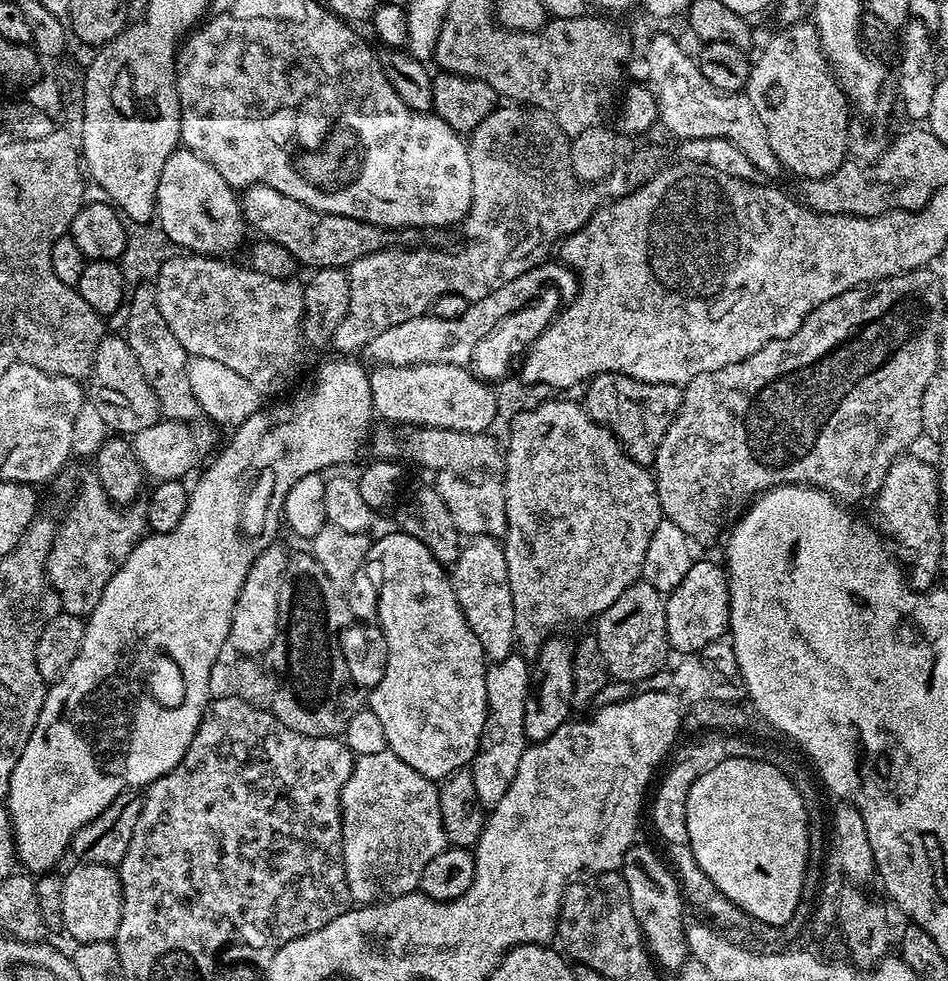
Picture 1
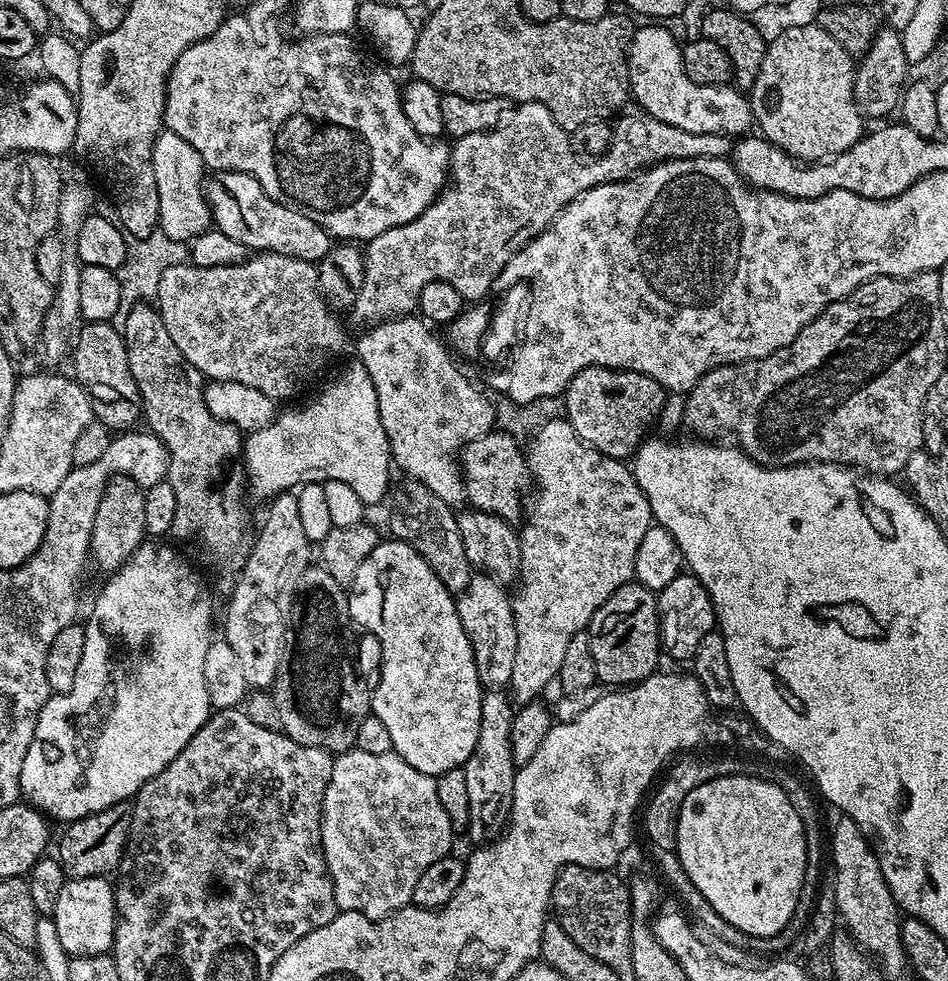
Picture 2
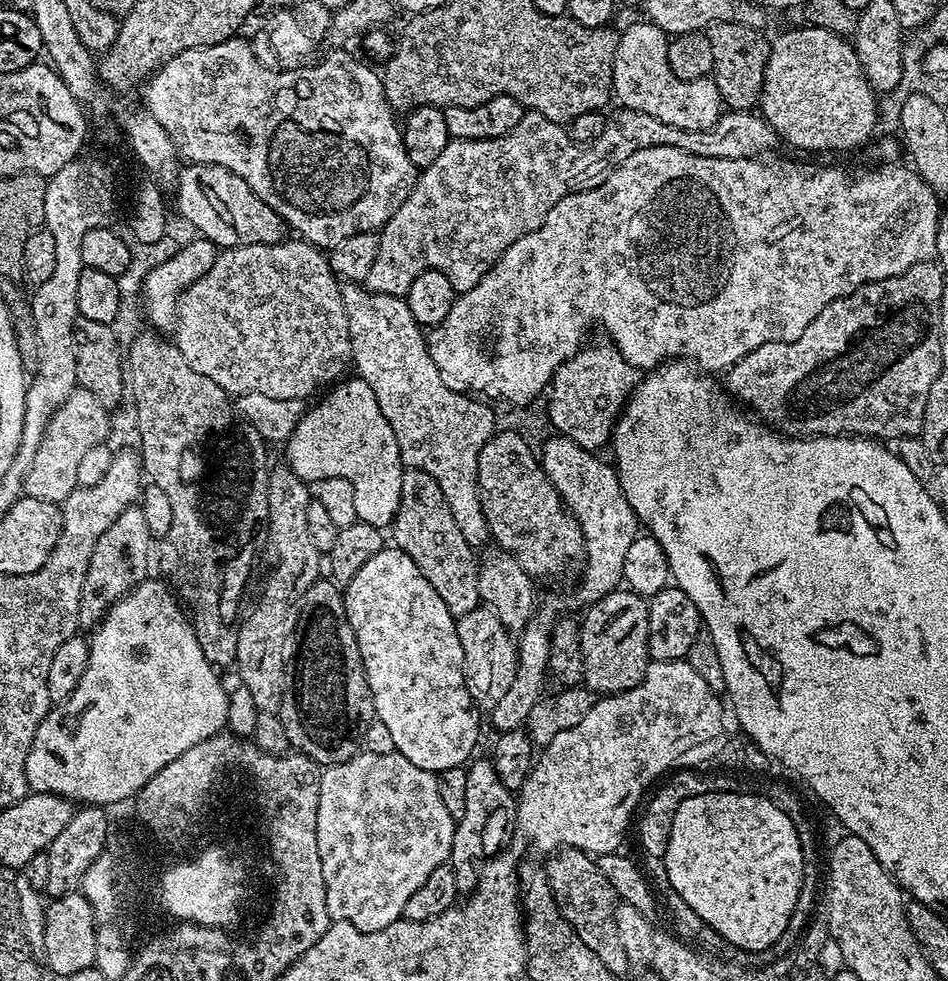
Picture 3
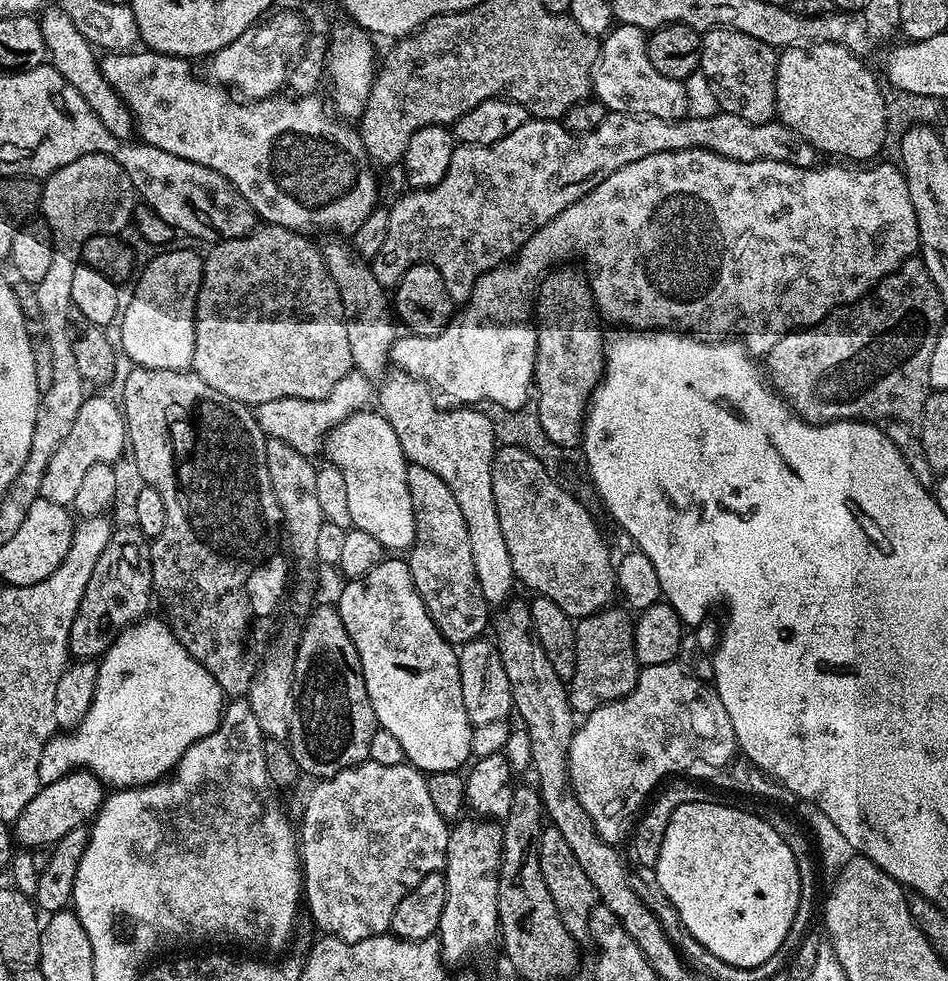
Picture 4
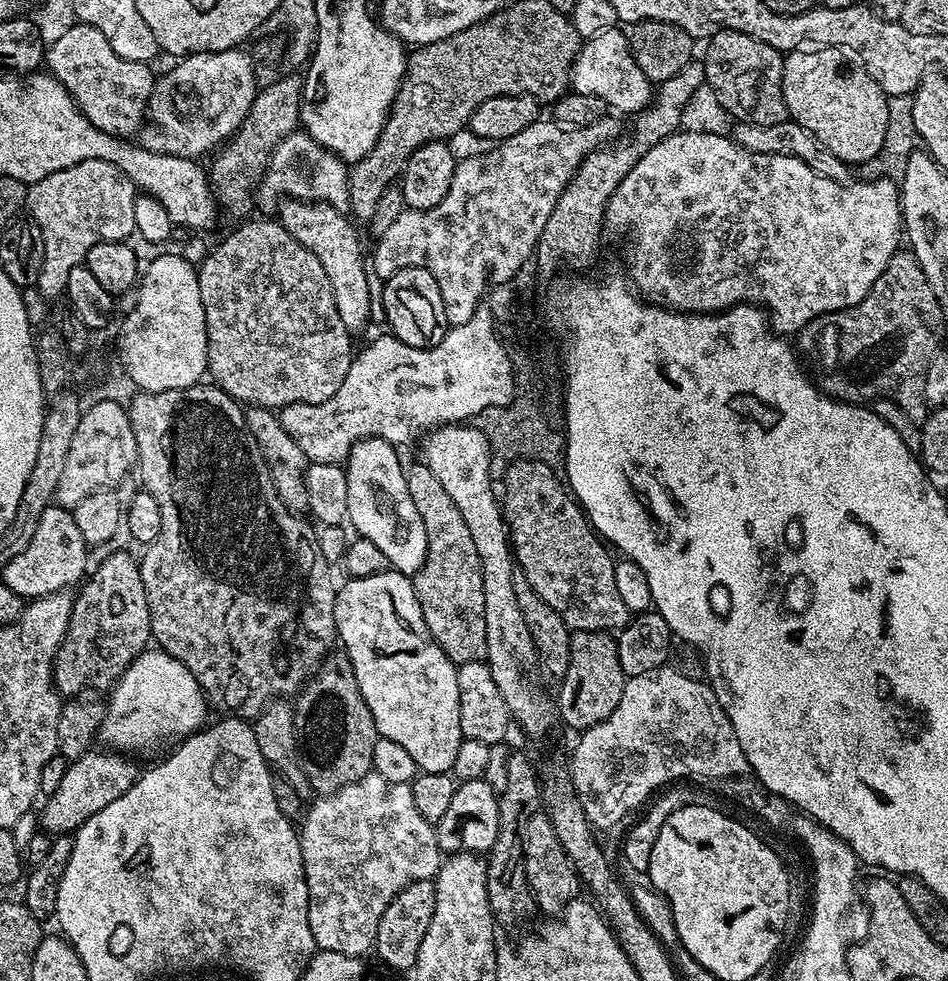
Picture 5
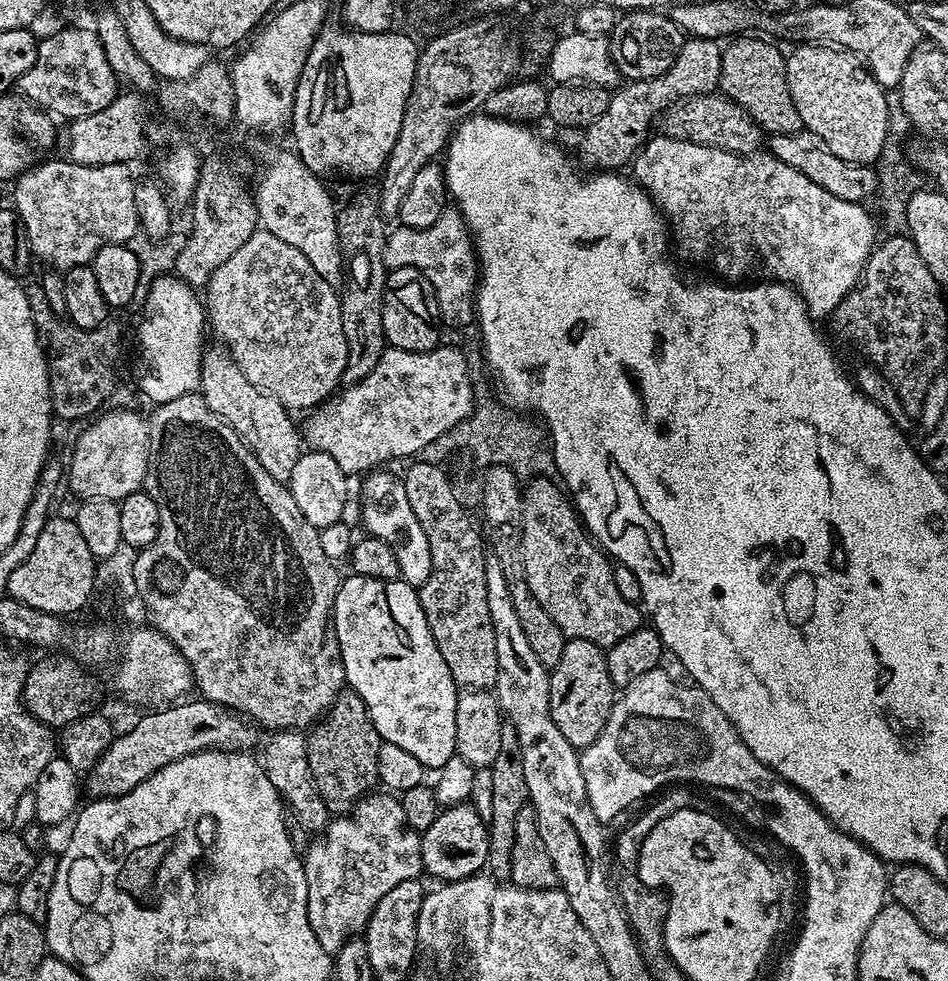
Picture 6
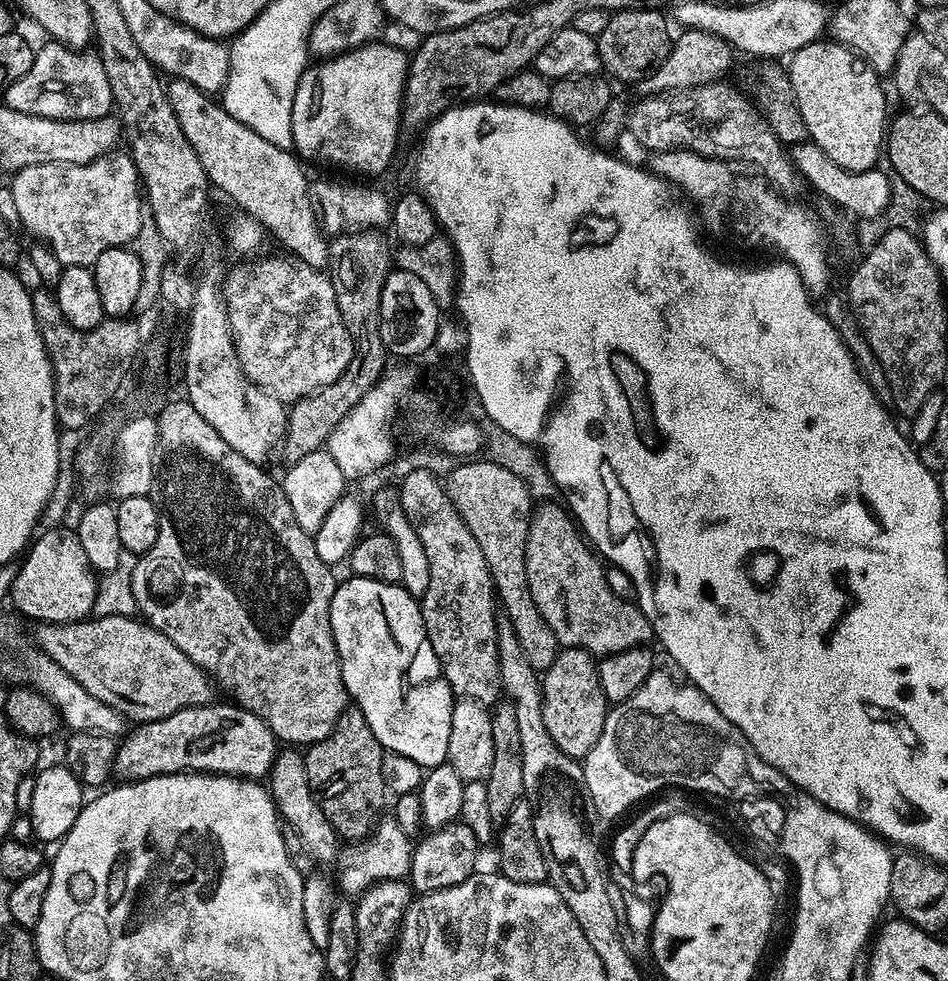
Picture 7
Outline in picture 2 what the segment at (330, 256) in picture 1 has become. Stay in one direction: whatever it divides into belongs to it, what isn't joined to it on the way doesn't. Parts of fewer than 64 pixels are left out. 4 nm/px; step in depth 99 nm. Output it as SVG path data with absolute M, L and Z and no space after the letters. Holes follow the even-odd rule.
M216 172L213 177L213 180L211 177L207 181L206 195L208 205L212 207L215 227L220 229L222 234L237 239L238 242L244 243L248 248L260 254L273 252L274 254L282 254L290 258L302 258L313 262L323 260L324 255L334 247L333 237L329 236L326 230L322 230L322 226L318 226L314 222L314 218L306 218L306 214L270 198L270 194L266 194L266 190L262 190L260 183L250 174L245 172Z

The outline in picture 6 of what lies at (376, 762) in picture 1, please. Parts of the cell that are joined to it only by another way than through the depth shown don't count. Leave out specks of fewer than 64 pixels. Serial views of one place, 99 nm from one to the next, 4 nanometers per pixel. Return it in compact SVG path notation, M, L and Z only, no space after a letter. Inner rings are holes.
M369 794L359 800L356 807L347 814L329 819L322 838L313 839L308 845L308 851L302 856L310 930L314 930L318 946L322 946L322 950L330 954L335 954L350 938L363 933L374 906L378 906L378 902L382 902L382 898L386 898L386 894L390 894L394 886L417 879L424 872L420 849L421 833L414 831L410 822L406 822L406 814L402 814L402 806L395 795L375 795Z

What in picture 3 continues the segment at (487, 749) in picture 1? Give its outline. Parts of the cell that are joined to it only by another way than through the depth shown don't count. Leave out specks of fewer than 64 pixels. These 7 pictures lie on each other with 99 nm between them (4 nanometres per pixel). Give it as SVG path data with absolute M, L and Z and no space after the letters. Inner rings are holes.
M473 759L467 765L466 814L456 821L450 866L454 870L454 882L458 882L461 894L471 894L480 880L480 869L487 860L509 843L510 833L516 822L517 797L498 778L491 759Z

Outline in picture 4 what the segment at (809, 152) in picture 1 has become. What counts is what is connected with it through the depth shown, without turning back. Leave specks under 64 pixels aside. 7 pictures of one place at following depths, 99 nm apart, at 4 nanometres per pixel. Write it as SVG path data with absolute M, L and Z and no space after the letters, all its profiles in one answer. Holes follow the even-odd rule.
M809 44L783 49L776 62L776 114L779 123L806 138L806 142L816 147L817 153L849 156L856 160L852 162L871 161L876 158L871 156L878 155L880 147L886 144L882 85L860 58L843 44Z

